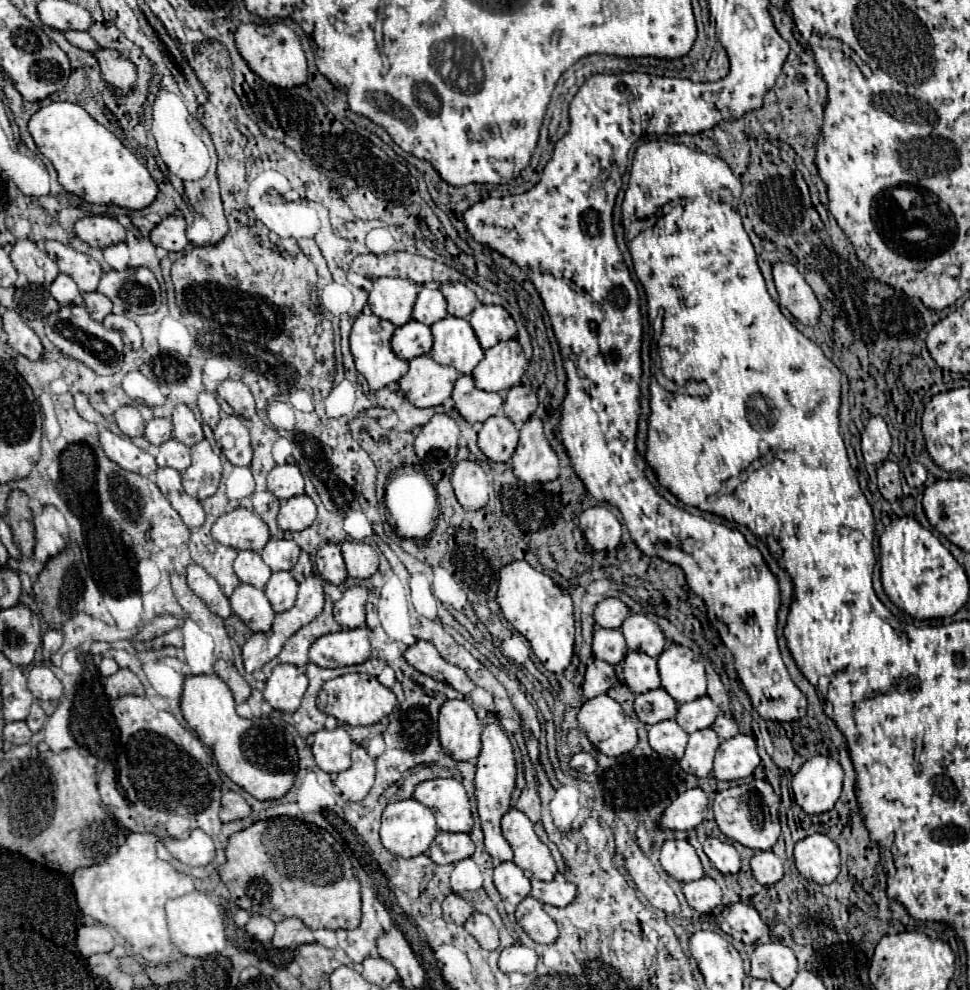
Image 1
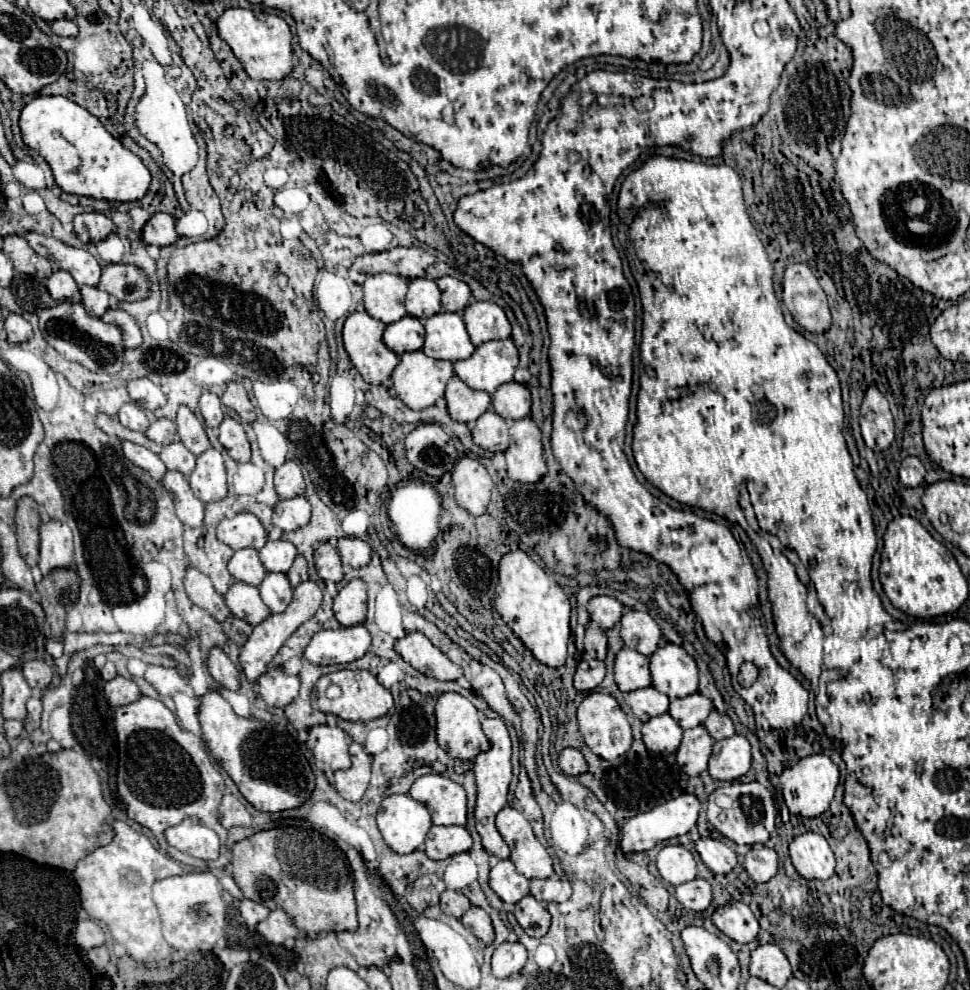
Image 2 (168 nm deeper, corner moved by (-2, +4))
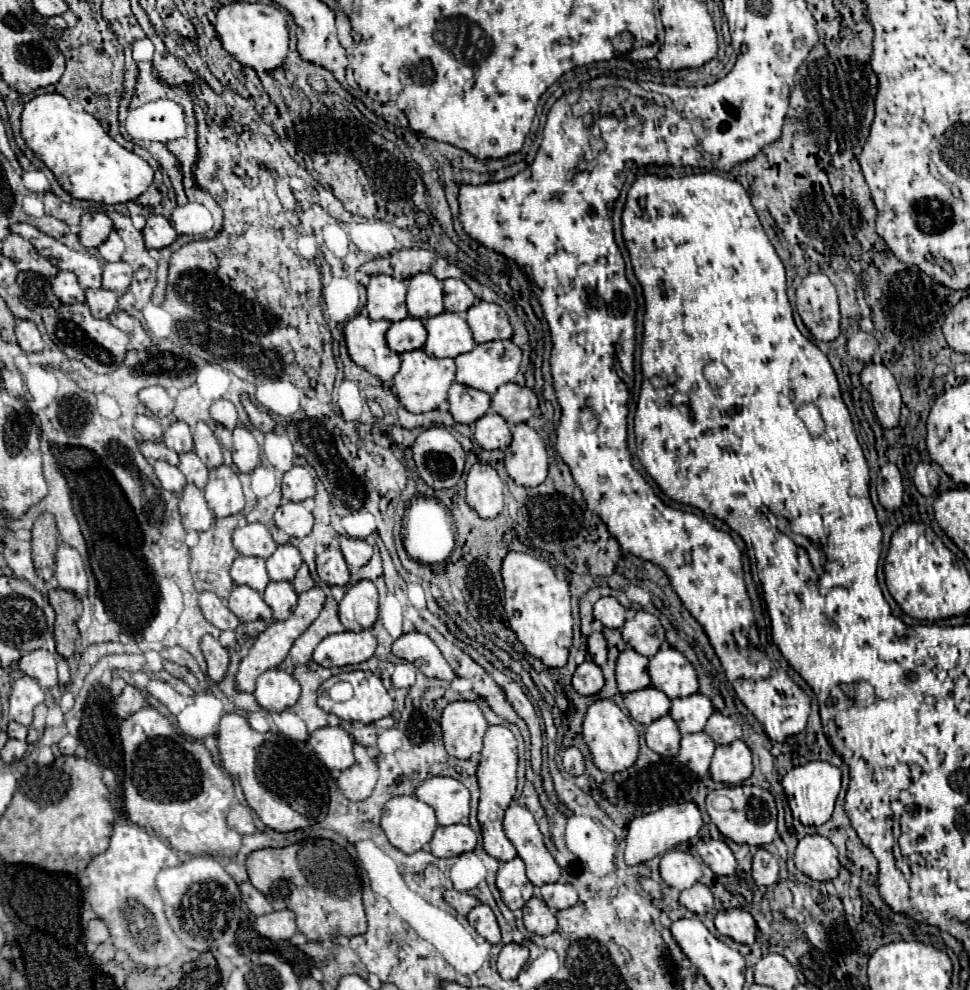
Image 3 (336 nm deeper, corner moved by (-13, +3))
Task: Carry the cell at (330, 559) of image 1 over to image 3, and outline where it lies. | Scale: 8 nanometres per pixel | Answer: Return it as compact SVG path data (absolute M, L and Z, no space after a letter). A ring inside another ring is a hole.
M328 546L324 552L316 556L316 572L320 580L328 586L346 586L350 578L344 556L334 546Z

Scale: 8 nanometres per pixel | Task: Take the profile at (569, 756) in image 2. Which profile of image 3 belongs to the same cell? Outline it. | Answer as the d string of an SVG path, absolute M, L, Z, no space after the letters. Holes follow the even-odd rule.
M566 748L564 756L562 756L562 764L564 764L564 770L566 770L570 776L580 776L580 774L584 774L584 770L586 770L582 752L580 752L578 748Z

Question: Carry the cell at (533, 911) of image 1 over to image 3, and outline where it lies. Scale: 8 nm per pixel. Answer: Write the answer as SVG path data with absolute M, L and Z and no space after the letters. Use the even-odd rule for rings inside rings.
M530 898L524 908L524 926L526 930L546 936L552 934L556 930L556 916L552 914L552 910L538 898Z

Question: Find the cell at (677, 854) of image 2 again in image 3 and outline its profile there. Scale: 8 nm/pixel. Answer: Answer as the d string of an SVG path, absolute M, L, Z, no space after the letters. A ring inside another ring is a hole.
M670 850L660 858L660 876L670 888L686 890L702 878L702 870L690 852Z

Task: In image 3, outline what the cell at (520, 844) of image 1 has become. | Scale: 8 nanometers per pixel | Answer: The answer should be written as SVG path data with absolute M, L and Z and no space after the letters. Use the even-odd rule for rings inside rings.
M512 802L506 808L506 816L502 824L508 840L514 844L518 856L526 864L528 880L538 888L544 884L558 882L560 866L546 850L534 816L526 808Z

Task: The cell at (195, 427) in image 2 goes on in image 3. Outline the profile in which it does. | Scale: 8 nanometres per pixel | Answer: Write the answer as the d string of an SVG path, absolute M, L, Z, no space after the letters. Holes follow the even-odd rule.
M198 422L198 426L194 428L194 450L210 470L222 464L222 446L204 422Z

